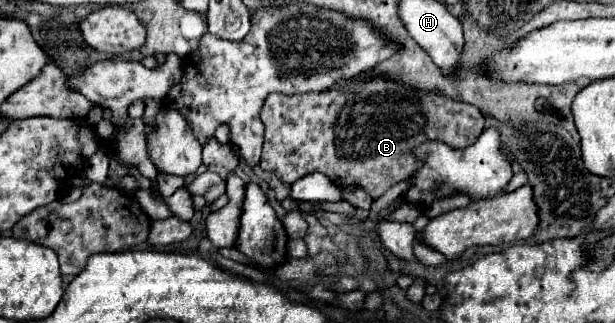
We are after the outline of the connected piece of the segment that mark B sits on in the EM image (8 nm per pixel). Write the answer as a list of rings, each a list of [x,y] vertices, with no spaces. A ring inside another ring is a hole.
[[[382,78],[352,82],[342,88],[332,88],[326,92],[312,92],[300,94],[300,98],[288,98],[284,94],[272,92],[260,114],[266,134],[264,134],[264,150],[260,166],[266,172],[274,172],[282,182],[292,184],[294,180],[310,174],[322,172],[326,174],[336,186],[356,186],[362,184],[372,200],[380,198],[390,186],[402,182],[418,168],[412,150],[426,140],[442,140],[448,142],[452,148],[466,148],[480,136],[486,120],[482,120],[482,112],[458,100],[450,100],[442,94],[428,94],[418,92],[408,86],[400,86]]]

